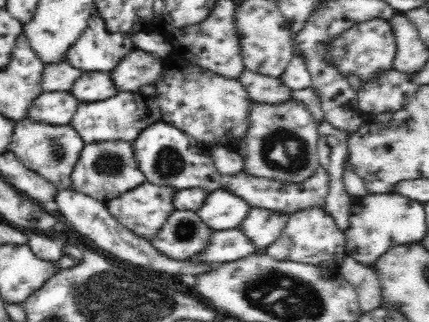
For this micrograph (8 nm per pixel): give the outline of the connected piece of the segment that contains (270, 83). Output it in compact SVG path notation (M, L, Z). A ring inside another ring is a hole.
M246 70L239 79L255 103L275 106L292 99L292 89L282 83L280 78L257 74Z

